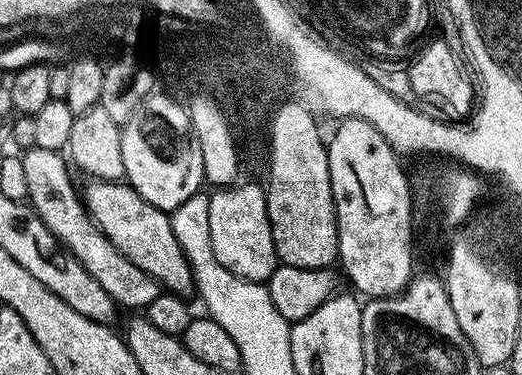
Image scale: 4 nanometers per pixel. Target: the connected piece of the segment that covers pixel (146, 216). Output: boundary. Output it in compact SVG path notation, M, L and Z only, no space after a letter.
M118 181L86 182L85 204L87 212L95 221L95 225L141 271L151 276L166 292L180 295L196 292L195 276L191 273L189 263L181 251L181 243L177 243L177 235L173 235L170 216L164 210L153 207L130 185Z

